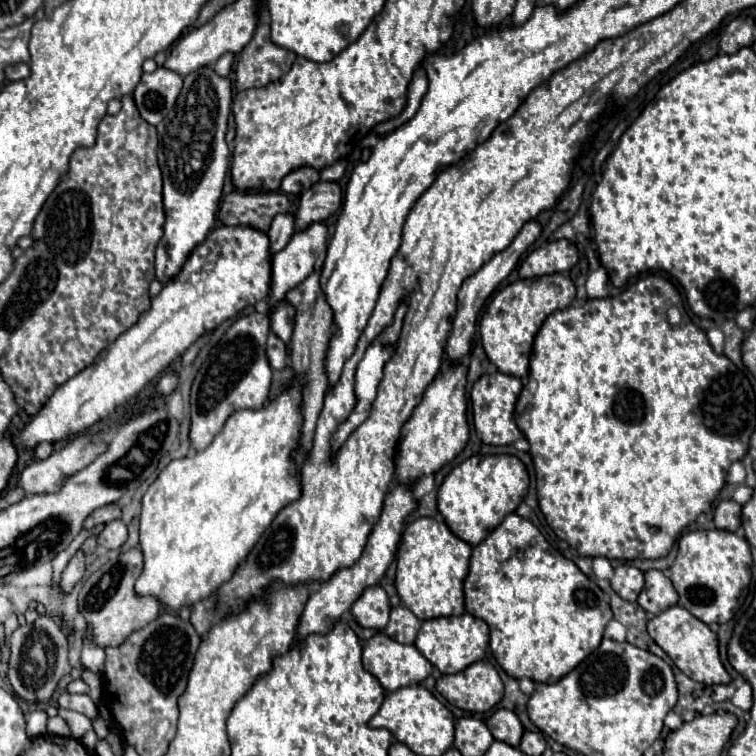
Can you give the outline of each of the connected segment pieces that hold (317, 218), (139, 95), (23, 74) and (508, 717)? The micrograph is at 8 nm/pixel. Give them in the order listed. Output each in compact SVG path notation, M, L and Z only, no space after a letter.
M320 182L310 190L302 192L298 210L294 216L296 230L306 230L310 224L324 222L332 214L336 214L342 206L342 192L336 182Z
M158 68L152 74L142 74L132 98L136 108L148 124L160 124L172 110L182 88L182 76L168 68Z
M12 64L6 66L6 78L8 80L24 80L30 76L30 66L28 64Z
M500 708L486 720L486 726L496 740L506 742L510 746L520 744L520 738L522 738L524 730L522 730L522 724L520 724L520 720L514 712Z

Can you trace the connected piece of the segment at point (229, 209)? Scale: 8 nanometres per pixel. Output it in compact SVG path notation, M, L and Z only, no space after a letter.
M240 192L222 198L218 220L224 226L250 226L268 232L276 214L292 214L296 204L284 192Z

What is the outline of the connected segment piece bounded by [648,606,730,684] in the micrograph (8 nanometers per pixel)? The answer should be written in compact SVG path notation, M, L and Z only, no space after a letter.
M672 606L666 612L654 616L648 622L648 634L672 658L672 662L692 680L700 684L728 684L730 682L730 674L720 662L716 634L704 622L694 618L688 610L680 606Z

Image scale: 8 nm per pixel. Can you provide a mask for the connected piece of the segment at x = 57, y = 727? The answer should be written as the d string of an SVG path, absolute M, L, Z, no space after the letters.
M54 716L54 718L48 720L46 730L48 730L50 734L56 734L56 736L66 736L66 722L64 722L60 716Z

